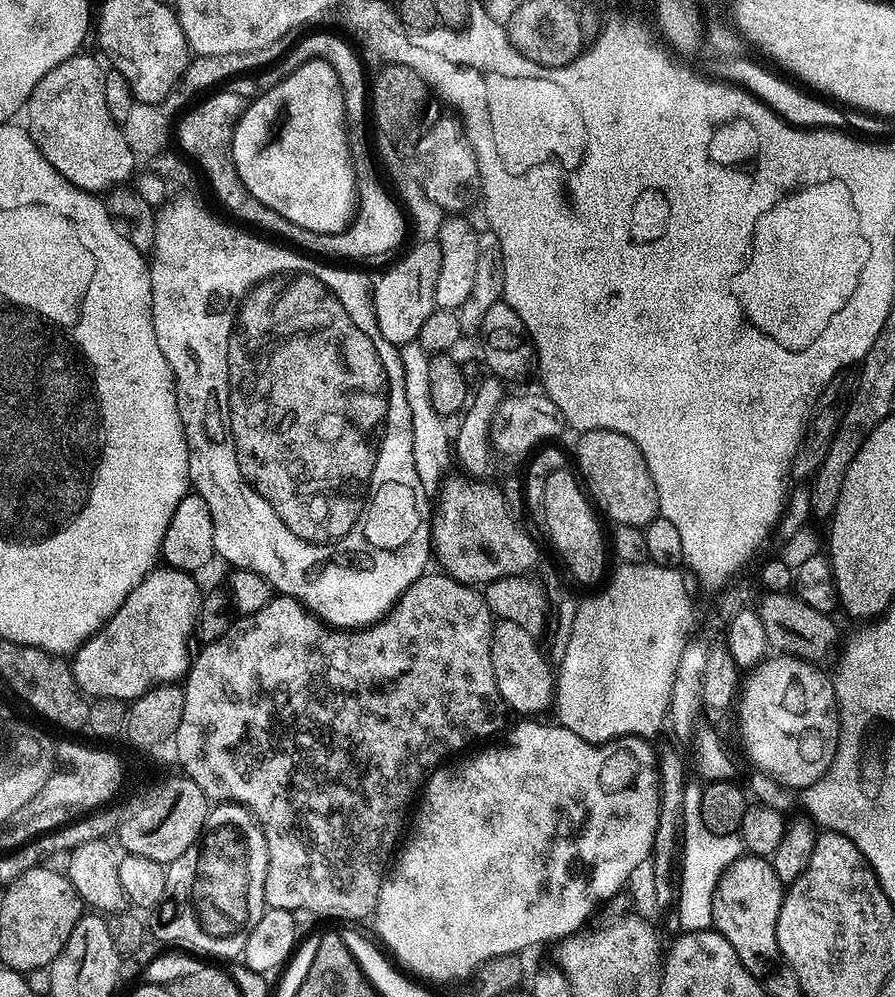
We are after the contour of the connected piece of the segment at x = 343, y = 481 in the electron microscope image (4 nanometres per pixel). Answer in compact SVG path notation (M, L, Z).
M175 196L156 212L148 270L152 287L152 321L158 347L162 354L166 354L166 362L170 362L170 370L176 379L176 405L188 443L188 479L195 495L206 498L210 518L214 518L216 556L232 564L233 569L245 568L258 574L279 595L294 598L331 627L355 630L374 624L392 609L397 598L419 576L425 575L429 567L428 556L430 560L433 550L430 493L422 486L418 470L414 470L414 434L410 402L406 402L402 362L397 345L386 342L382 330L378 330L370 280L360 272L331 268L328 262L281 246L235 223L223 224L194 197Z

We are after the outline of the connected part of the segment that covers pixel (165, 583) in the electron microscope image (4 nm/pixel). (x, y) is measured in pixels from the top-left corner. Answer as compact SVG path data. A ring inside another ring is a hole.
M160 566L149 572L148 577L138 586L134 586L120 609L82 647L77 648L71 657L72 677L76 679L80 691L88 698L112 698L131 702L151 688L179 681L190 667L188 639L197 631L200 618L202 591L196 585L196 579L191 572Z

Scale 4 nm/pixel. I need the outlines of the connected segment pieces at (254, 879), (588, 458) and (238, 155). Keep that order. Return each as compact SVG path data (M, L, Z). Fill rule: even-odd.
M220 802L209 811L206 822L204 823L204 831L200 833L199 840L190 846L190 850L186 850L186 854L182 854L174 863L167 865L166 868L166 891L162 894L162 902L156 905L152 924L150 920L150 932L157 936L164 943L164 946L171 946L176 950L187 950L192 954L201 954L205 952L208 956L235 956L239 957L246 940L250 937L250 932L254 930L254 926L258 925L258 920L262 918L266 905L264 902L264 891L266 890L266 866L268 865L268 851L266 850L266 842L264 835L256 822L255 816L248 809L243 808L240 804L231 802Z
M590 430L579 433L578 439L576 460L580 463L579 475L595 507L605 517L608 515L613 525L629 524L635 528L644 528L660 515L654 478L650 478L642 450L634 446L629 436L614 430Z
M311 60L298 66L294 74L245 107L234 130L232 157L246 190L250 190L262 206L282 214L282 218L290 218L290 222L308 232L343 232L352 223L358 201L356 171L352 169L352 151L348 148L348 126L344 119L344 95L334 66L326 61Z

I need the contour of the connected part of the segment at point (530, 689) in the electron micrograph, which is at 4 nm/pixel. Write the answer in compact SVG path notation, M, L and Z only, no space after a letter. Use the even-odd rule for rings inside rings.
M497 619L492 625L488 641L498 694L511 711L513 708L516 712L525 712L523 715L528 718L535 717L540 714L536 712L544 712L547 708L549 711L554 700L554 668L548 665L547 658L540 653L536 640L537 637L522 630L518 622Z

